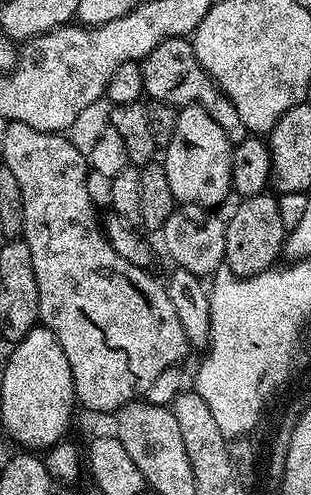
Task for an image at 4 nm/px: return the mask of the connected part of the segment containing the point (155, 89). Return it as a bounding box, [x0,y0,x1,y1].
[142,38,250,144]

